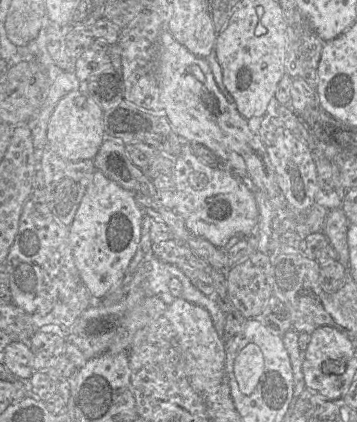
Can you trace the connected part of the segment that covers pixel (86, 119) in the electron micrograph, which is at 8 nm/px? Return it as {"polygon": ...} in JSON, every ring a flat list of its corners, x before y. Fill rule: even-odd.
{"polygon":[[84,90,69,92,55,106,47,127,47,146,61,158,93,160,104,141,103,110]]}

